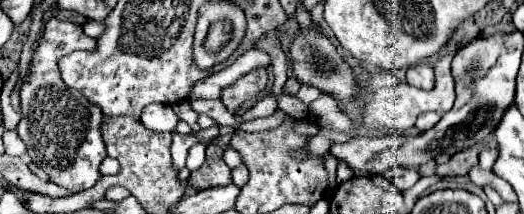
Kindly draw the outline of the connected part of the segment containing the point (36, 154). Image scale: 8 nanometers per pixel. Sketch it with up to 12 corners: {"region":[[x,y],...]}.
{"region":[[47,21],[21,89],[17,135],[53,183],[101,179],[103,113],[63,85],[65,43],[95,43]]}

